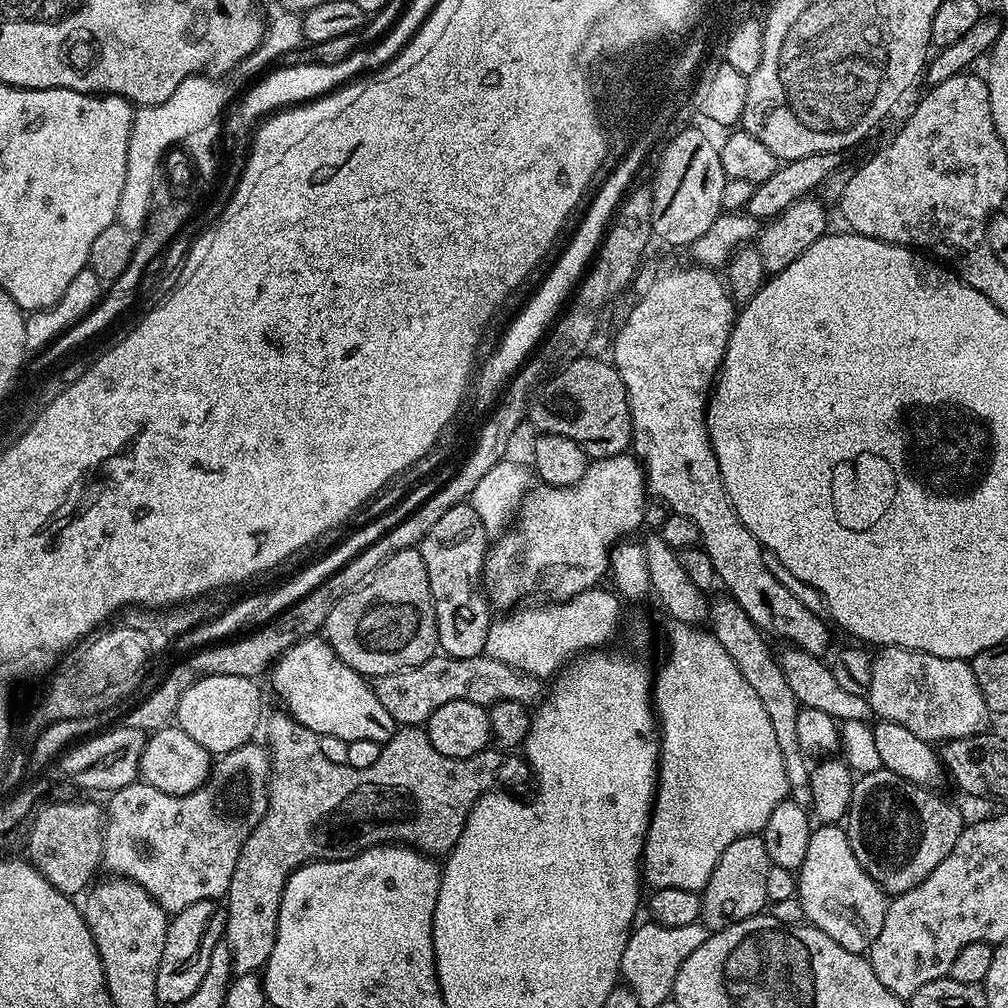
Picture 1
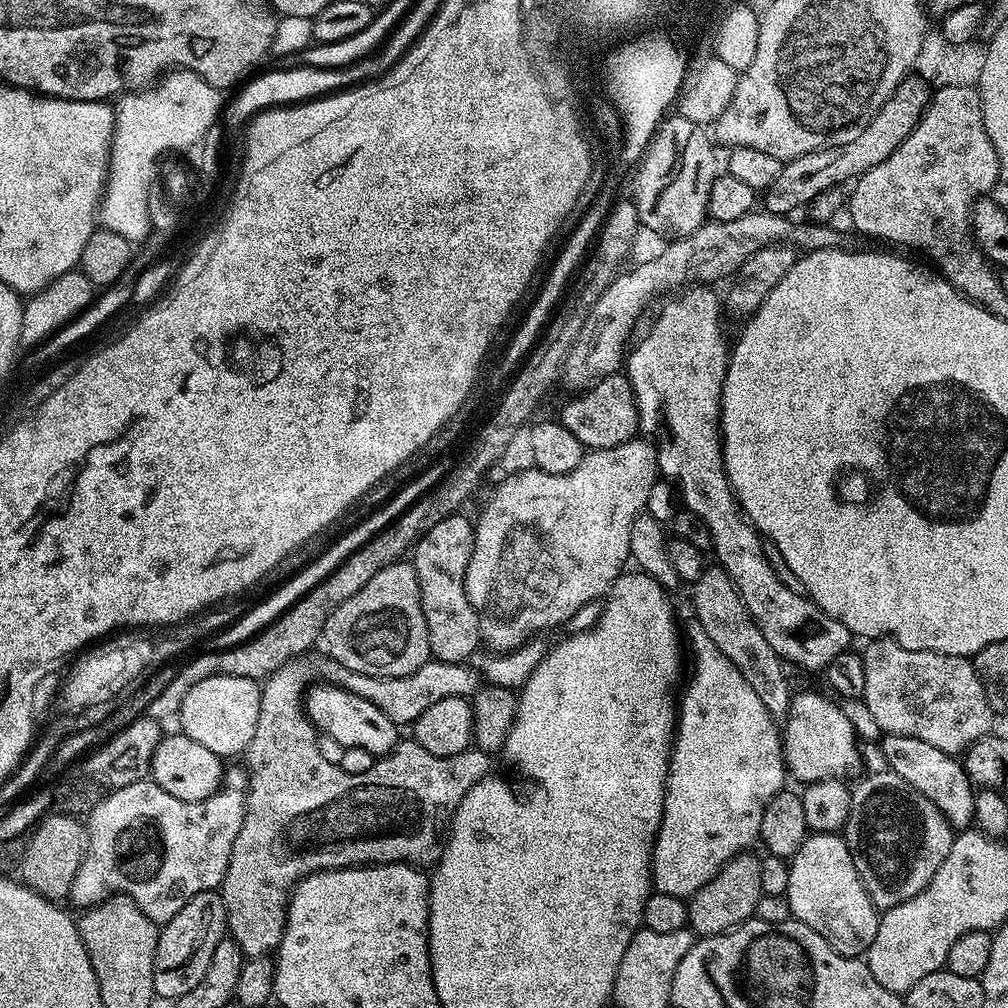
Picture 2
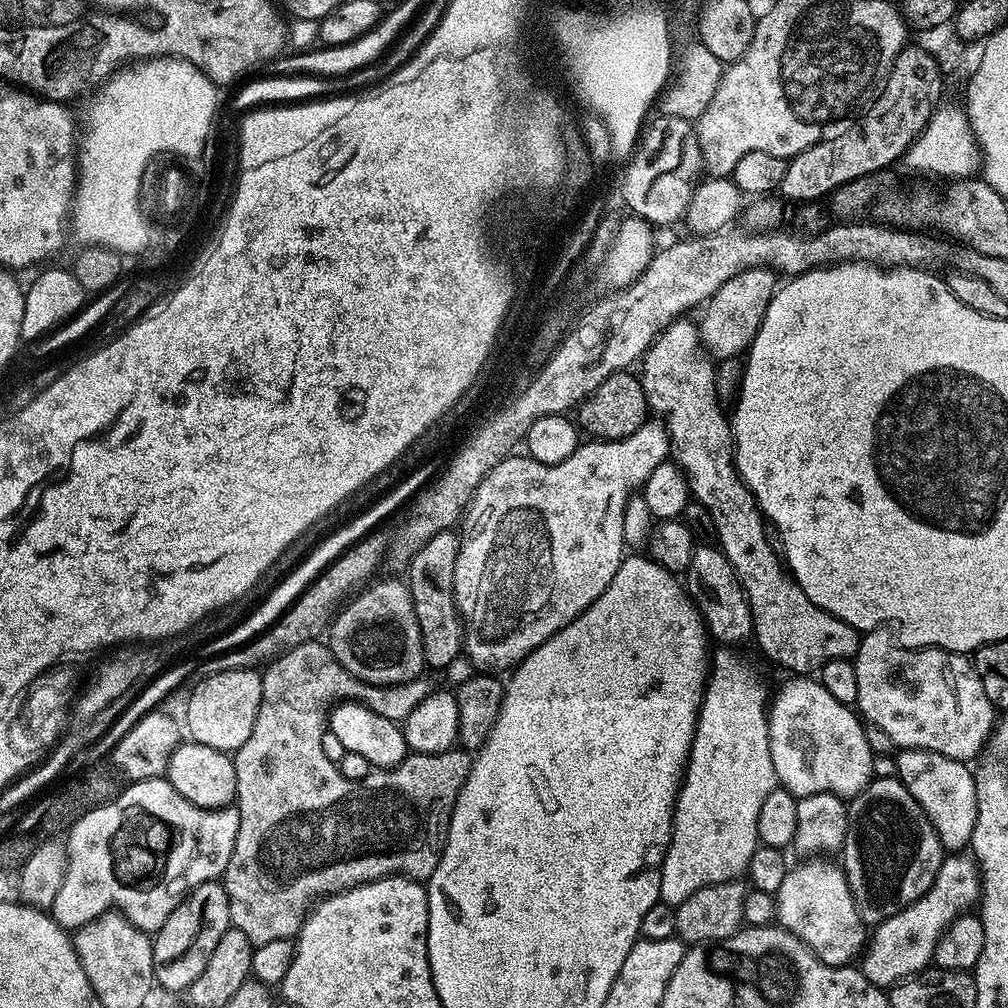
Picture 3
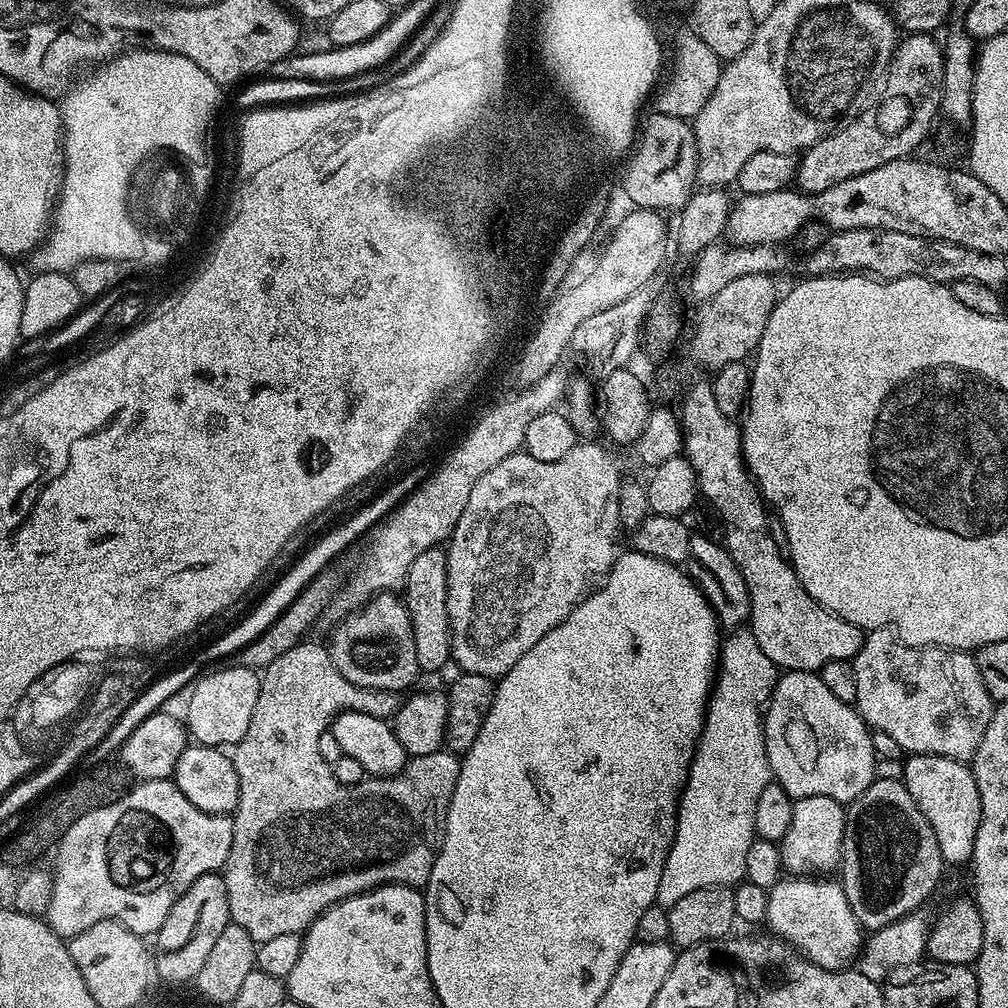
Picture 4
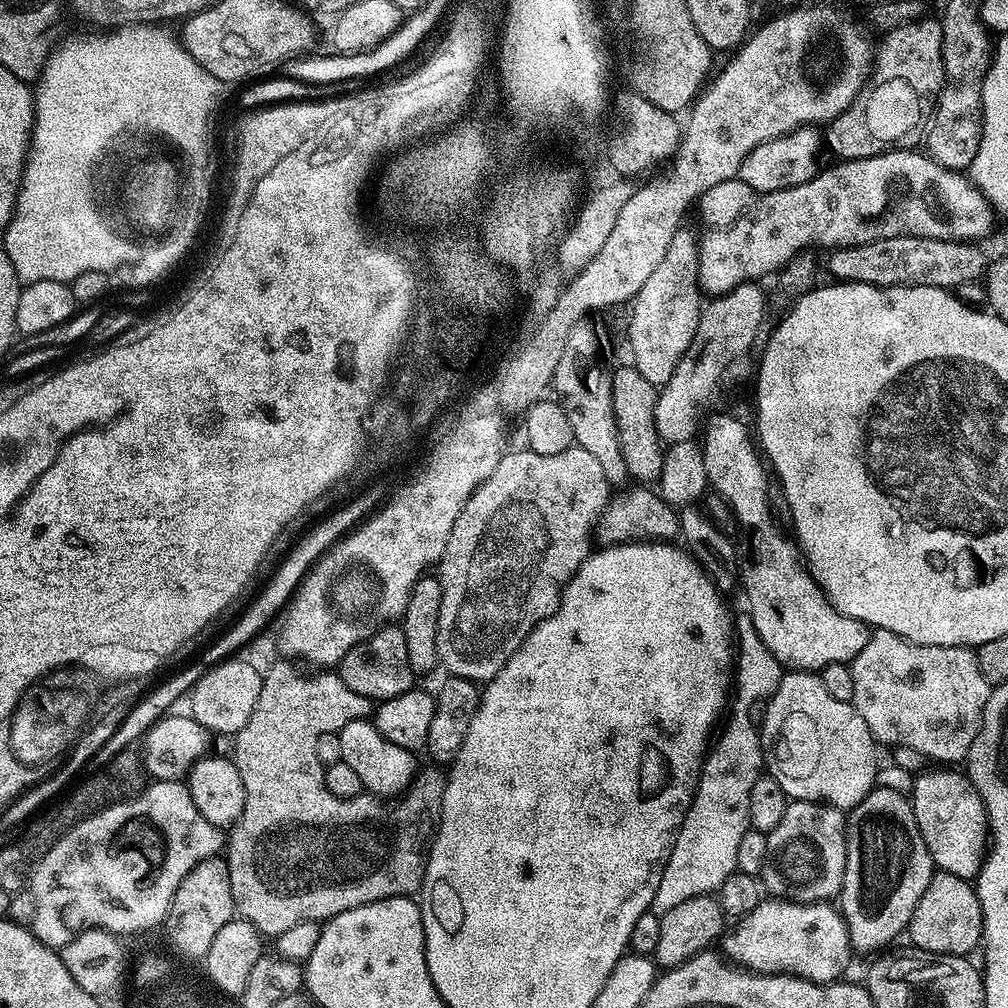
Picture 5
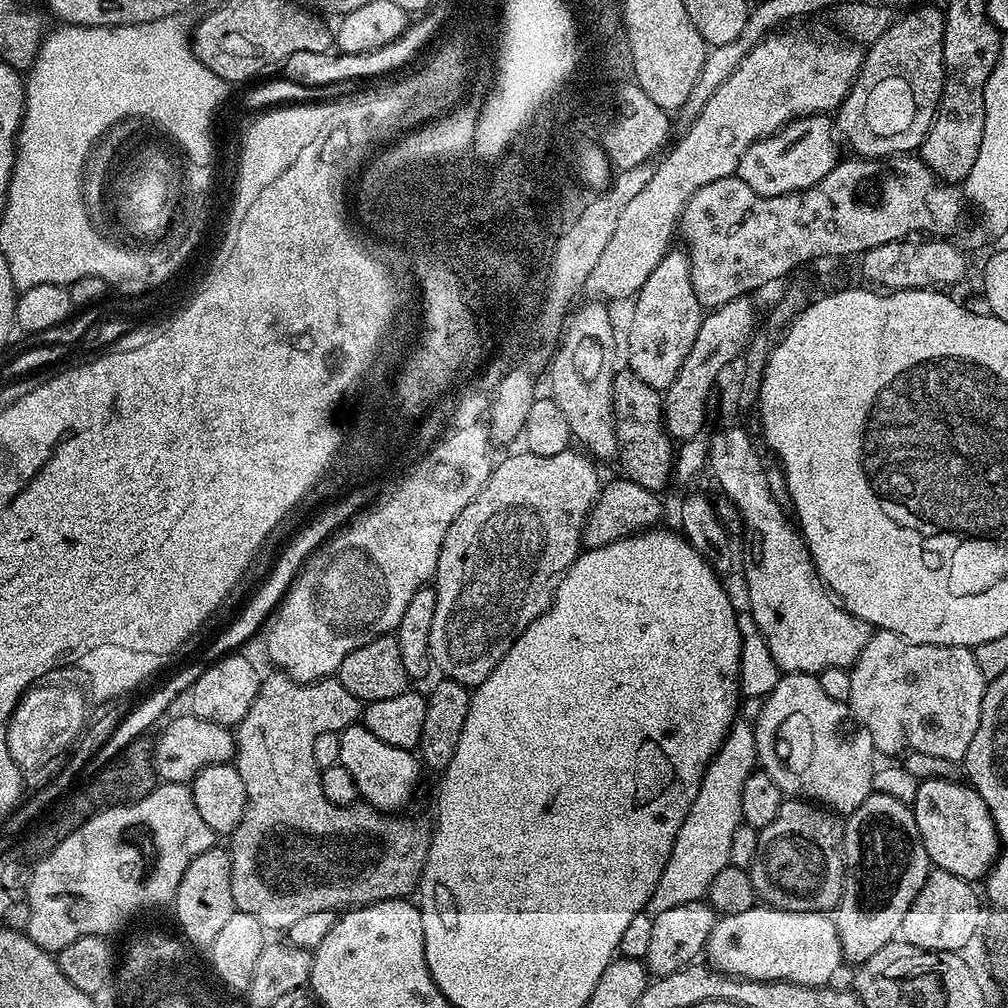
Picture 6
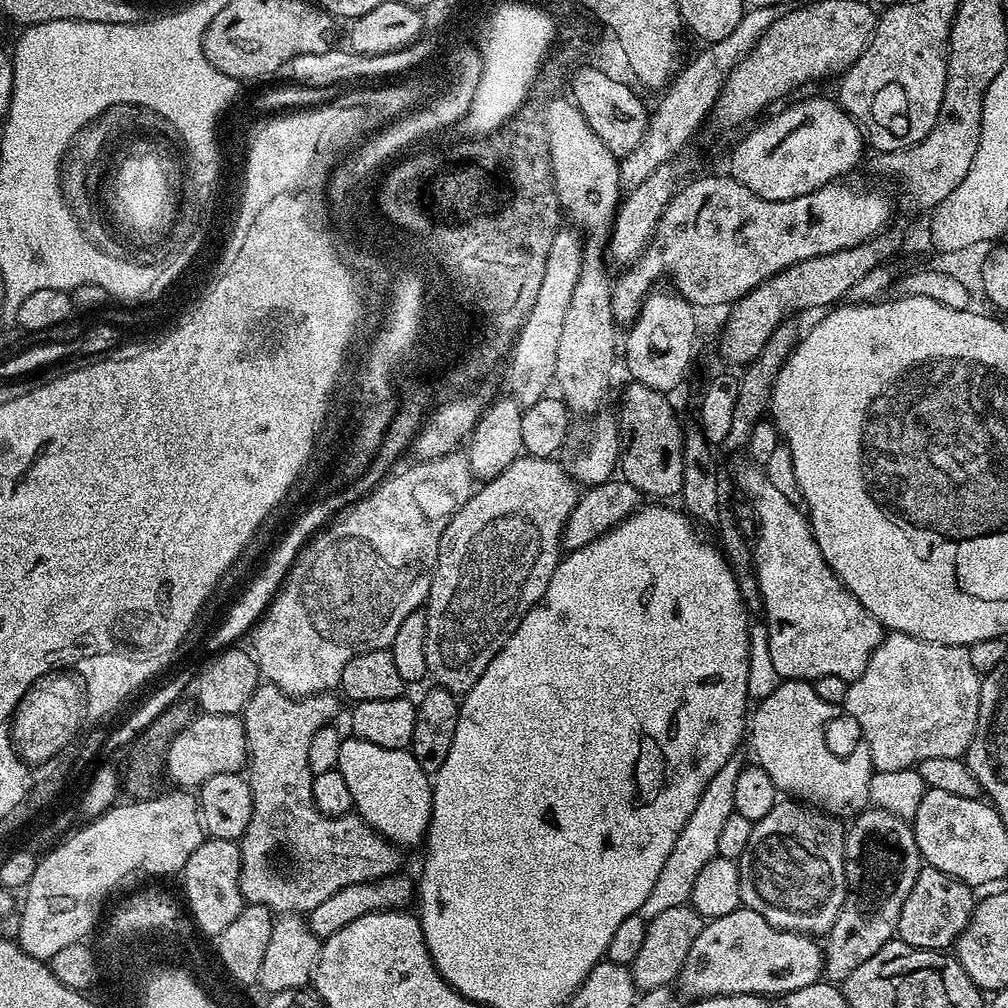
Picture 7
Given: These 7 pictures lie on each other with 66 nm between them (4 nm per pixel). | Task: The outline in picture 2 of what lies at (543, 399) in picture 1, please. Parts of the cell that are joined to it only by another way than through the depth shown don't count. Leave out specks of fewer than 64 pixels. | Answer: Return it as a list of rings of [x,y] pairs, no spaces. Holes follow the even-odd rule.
[[[613,374],[596,381],[591,388],[579,393],[580,400],[568,400],[560,408],[558,419],[582,442],[585,449],[613,448],[637,435],[640,415],[627,375]]]

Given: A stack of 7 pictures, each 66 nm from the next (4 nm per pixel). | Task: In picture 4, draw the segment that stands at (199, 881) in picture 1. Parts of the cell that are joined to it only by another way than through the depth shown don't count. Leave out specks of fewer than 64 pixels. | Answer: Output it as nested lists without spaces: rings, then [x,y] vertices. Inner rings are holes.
[[[171,779],[145,780],[135,786],[112,805],[78,818],[58,842],[46,923],[61,938],[82,934],[82,930],[103,920],[116,920],[138,937],[151,937],[166,922],[174,902],[195,880],[211,872],[219,873],[224,867],[234,838],[231,815],[216,816],[198,810]]]

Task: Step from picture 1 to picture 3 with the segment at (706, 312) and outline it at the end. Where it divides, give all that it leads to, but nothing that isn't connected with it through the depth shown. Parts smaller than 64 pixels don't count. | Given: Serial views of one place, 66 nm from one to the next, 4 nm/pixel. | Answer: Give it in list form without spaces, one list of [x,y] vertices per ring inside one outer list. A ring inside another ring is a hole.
[[[688,318],[673,320],[644,353],[644,369],[639,369],[638,375],[649,409],[664,416],[660,418],[668,429],[670,456],[688,480],[691,499],[714,518],[718,548],[729,560],[748,599],[754,640],[774,663],[789,668],[792,674],[812,674],[834,658],[855,657],[861,633],[814,606],[786,571],[774,544],[772,549],[764,537],[766,521],[730,455],[734,448],[732,430],[725,409],[720,409],[713,357],[702,343],[699,327],[692,324]]]

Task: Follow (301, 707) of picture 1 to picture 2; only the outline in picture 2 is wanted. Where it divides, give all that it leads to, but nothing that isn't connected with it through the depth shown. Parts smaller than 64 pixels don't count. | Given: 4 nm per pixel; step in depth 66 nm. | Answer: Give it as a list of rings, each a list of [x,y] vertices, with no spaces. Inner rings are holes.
[[[320,682],[320,685],[309,687],[306,693],[306,711],[313,724],[323,735],[342,742],[344,749],[350,746],[362,746],[370,754],[383,758],[395,749],[398,743],[396,736],[397,721],[377,701],[358,698],[358,694],[337,688],[331,682]]]

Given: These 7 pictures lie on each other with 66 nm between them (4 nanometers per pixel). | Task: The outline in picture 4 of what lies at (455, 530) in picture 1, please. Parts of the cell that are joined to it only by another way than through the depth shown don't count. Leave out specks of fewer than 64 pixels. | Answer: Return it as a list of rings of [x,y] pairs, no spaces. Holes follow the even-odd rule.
[[[437,546],[418,554],[404,579],[402,599],[410,614],[410,626],[414,626],[414,647],[418,653],[421,673],[440,672],[452,660],[452,631],[446,610],[448,597],[448,553]]]

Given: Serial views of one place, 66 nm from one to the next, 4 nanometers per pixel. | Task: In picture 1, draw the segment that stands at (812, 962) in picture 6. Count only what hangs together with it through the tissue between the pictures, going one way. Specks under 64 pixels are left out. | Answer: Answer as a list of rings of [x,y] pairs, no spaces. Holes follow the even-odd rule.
[[[839,823],[813,827],[806,858],[798,870],[796,890],[804,920],[811,927],[822,930],[822,934],[851,952],[864,954],[871,949],[882,930],[890,900],[878,882],[862,870],[858,858],[854,858],[847,831]]]

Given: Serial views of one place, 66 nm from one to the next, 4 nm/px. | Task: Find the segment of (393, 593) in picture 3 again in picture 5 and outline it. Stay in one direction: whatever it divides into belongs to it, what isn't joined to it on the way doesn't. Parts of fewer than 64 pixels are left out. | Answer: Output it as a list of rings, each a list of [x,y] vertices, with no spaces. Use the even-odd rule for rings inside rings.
[[[388,622],[369,632],[368,636],[355,644],[340,659],[338,674],[354,694],[362,694],[374,702],[389,700],[398,694],[406,694],[417,683],[417,673],[410,666],[409,653],[406,650],[406,634],[403,627]]]

